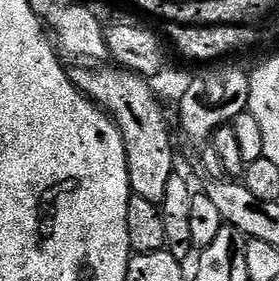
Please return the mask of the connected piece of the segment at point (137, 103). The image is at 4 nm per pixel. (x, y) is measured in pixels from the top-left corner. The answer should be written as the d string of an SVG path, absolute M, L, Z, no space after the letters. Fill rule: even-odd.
M82 65L68 70L69 78L82 94L96 102L113 118L123 135L127 151L129 187L134 196L160 205L167 182L175 172L175 157L165 113L146 78L127 69Z

